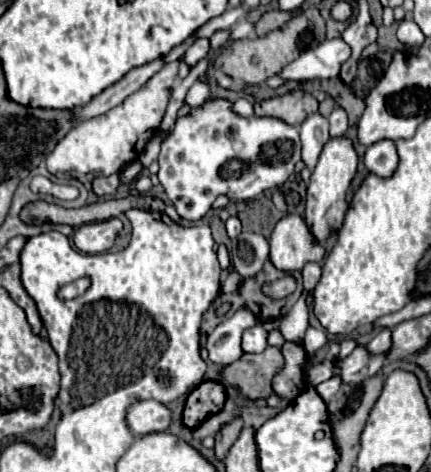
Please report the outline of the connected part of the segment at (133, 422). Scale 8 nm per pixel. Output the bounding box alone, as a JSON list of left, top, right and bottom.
[127,400,171,436]

